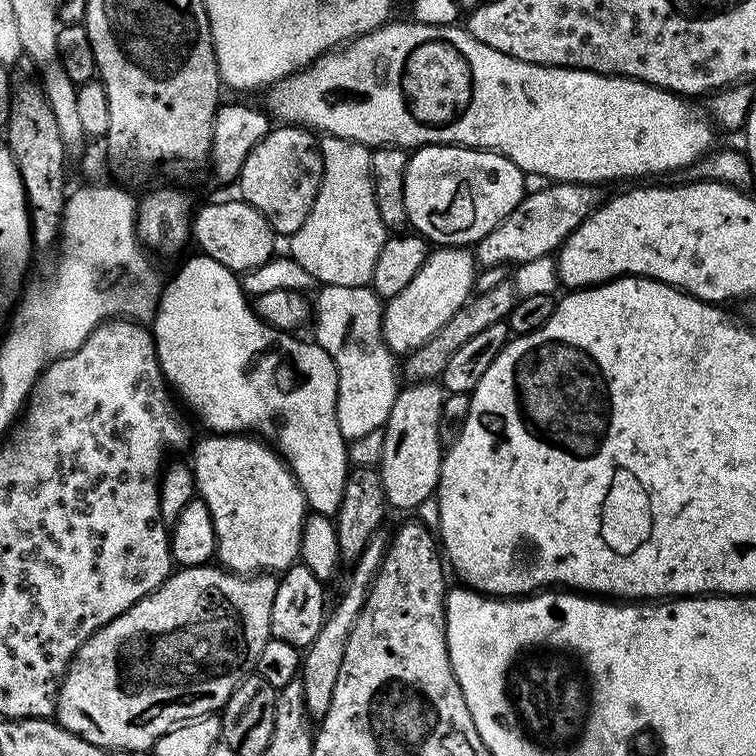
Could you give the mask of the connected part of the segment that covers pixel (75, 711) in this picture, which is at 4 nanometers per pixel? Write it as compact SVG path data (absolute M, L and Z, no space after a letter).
M212 567L180 568L173 571L155 592L144 596L137 604L121 613L118 618L114 618L106 626L102 626L79 648L72 658L72 663L68 665L68 670L64 673L58 686L58 693L54 698L54 716L60 727L105 750L121 748L124 752L144 752L147 748L148 751L155 749L156 740L162 738L162 734L166 734L171 728L190 720L196 720L199 716L219 713L223 709L230 694L234 694L237 686L255 669L262 650L272 636L272 611L274 610L274 594L278 580L272 574L256 574L251 578L245 578L243 575L225 570L223 567Z

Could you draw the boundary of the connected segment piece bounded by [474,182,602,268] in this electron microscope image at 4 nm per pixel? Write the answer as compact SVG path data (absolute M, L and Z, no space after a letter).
M552 182L536 192L528 192L514 206L514 210L490 234L474 245L476 263L480 268L499 264L519 266L526 262L552 256L564 239L602 203L601 189L594 184L566 184Z

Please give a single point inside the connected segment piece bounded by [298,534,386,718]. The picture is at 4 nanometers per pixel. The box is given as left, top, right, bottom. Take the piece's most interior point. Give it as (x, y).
(321, 661)

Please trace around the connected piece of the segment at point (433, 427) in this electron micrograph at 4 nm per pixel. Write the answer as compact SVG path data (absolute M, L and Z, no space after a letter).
M412 382L409 388L401 387L397 394L389 418L383 424L384 445L382 458L378 465L380 481L384 487L384 499L396 508L416 508L433 499L436 487L440 481L440 462L442 459L442 444L440 448L440 428L444 419L443 387L436 382Z

